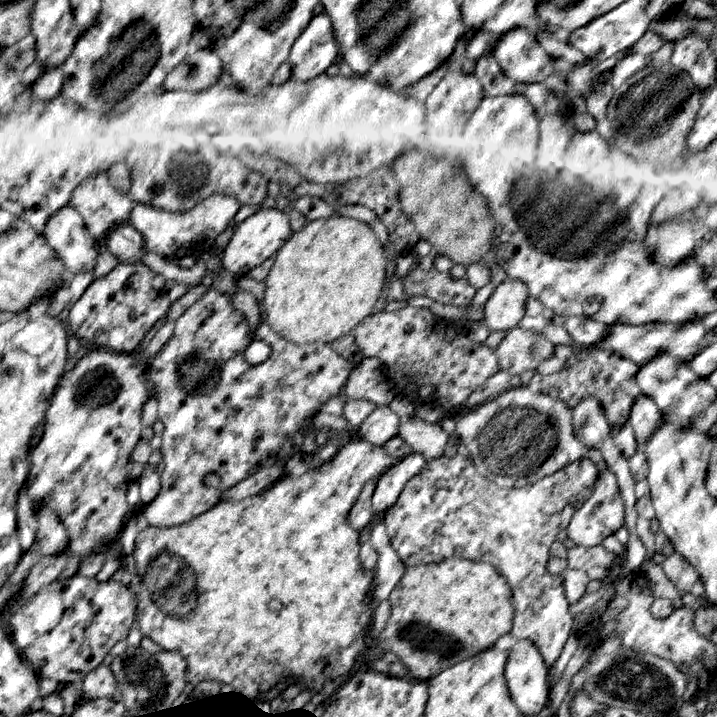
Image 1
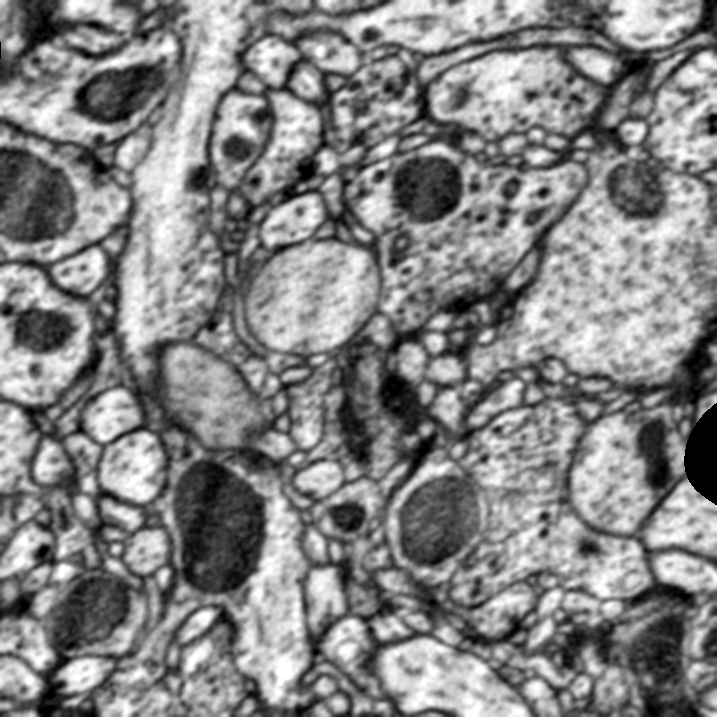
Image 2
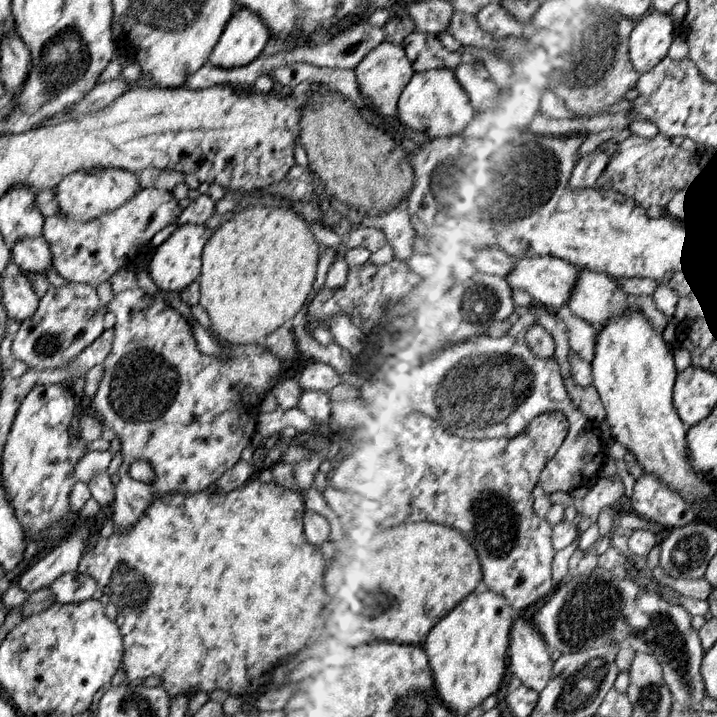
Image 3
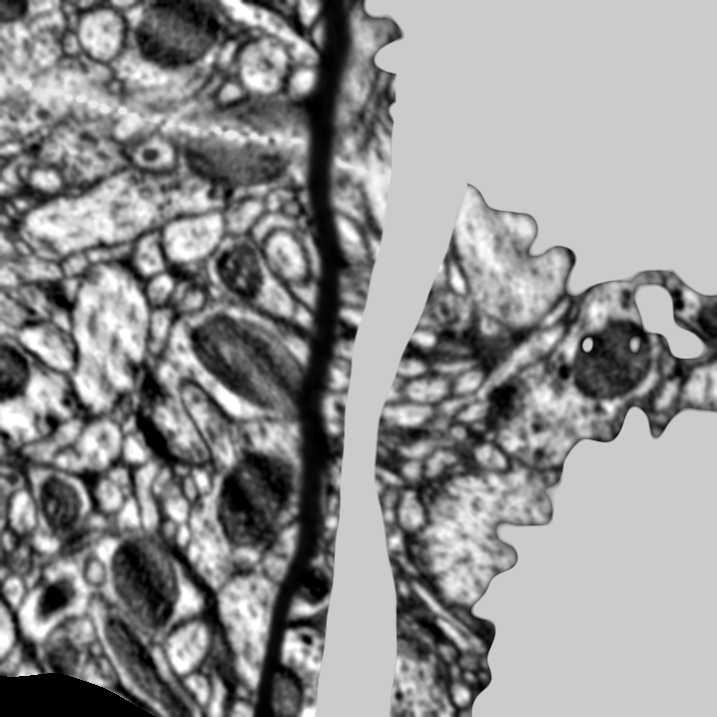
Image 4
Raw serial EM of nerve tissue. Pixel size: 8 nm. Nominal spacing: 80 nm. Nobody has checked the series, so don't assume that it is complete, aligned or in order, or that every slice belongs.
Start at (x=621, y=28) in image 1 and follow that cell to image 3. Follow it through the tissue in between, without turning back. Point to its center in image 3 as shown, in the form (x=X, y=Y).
(x=522, y=4)

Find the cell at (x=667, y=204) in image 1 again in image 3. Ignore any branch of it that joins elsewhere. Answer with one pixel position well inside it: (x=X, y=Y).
(x=588, y=169)

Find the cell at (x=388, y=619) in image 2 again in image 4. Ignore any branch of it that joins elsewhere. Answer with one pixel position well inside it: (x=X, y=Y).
(x=157, y=291)

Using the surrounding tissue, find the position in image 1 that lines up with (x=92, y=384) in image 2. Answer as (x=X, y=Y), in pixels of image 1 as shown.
(x=427, y=71)

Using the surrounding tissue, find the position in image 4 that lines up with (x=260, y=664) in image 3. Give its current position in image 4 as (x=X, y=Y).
(x=484, y=629)

